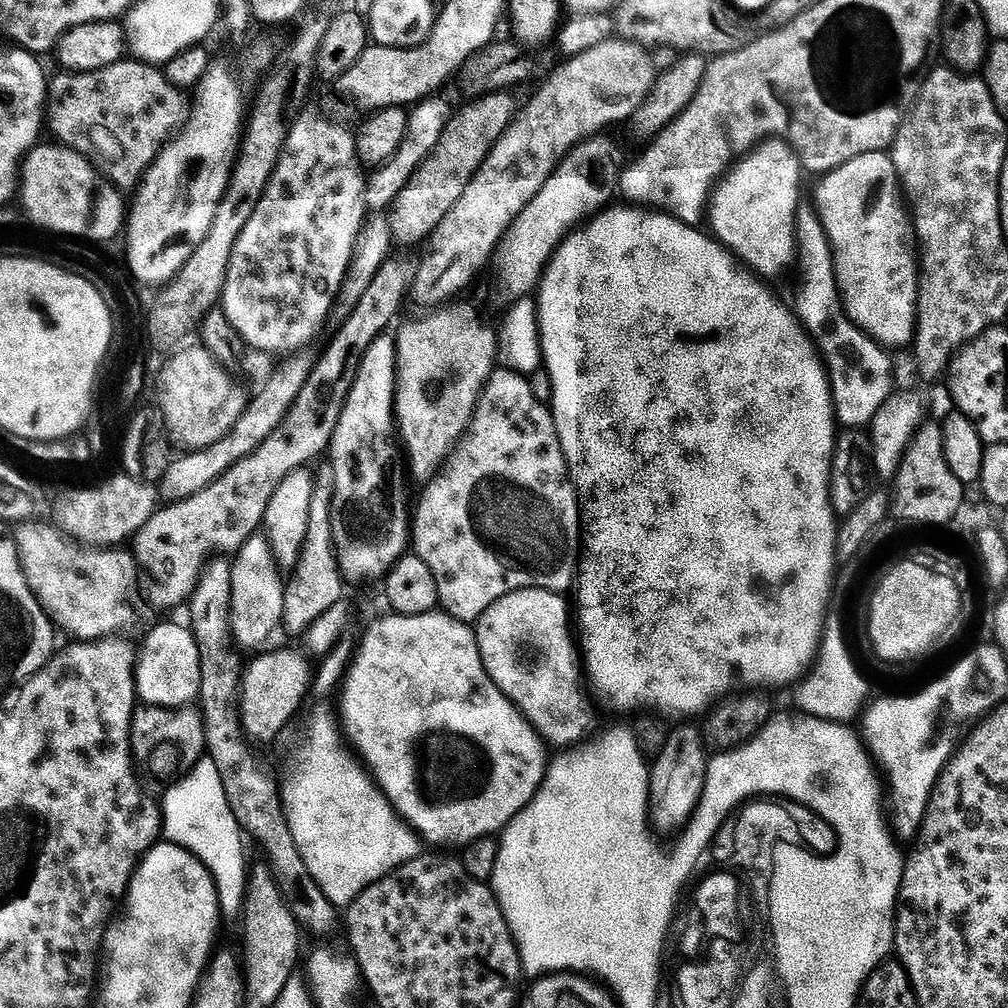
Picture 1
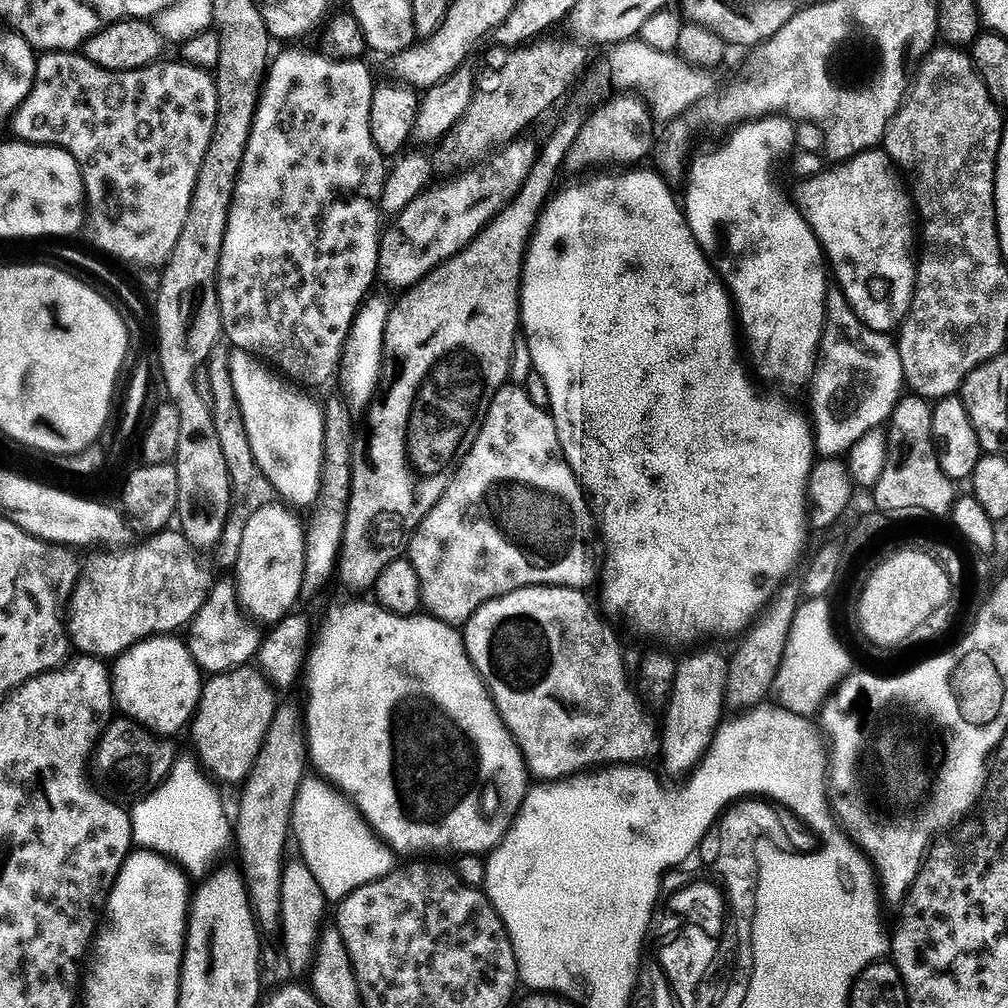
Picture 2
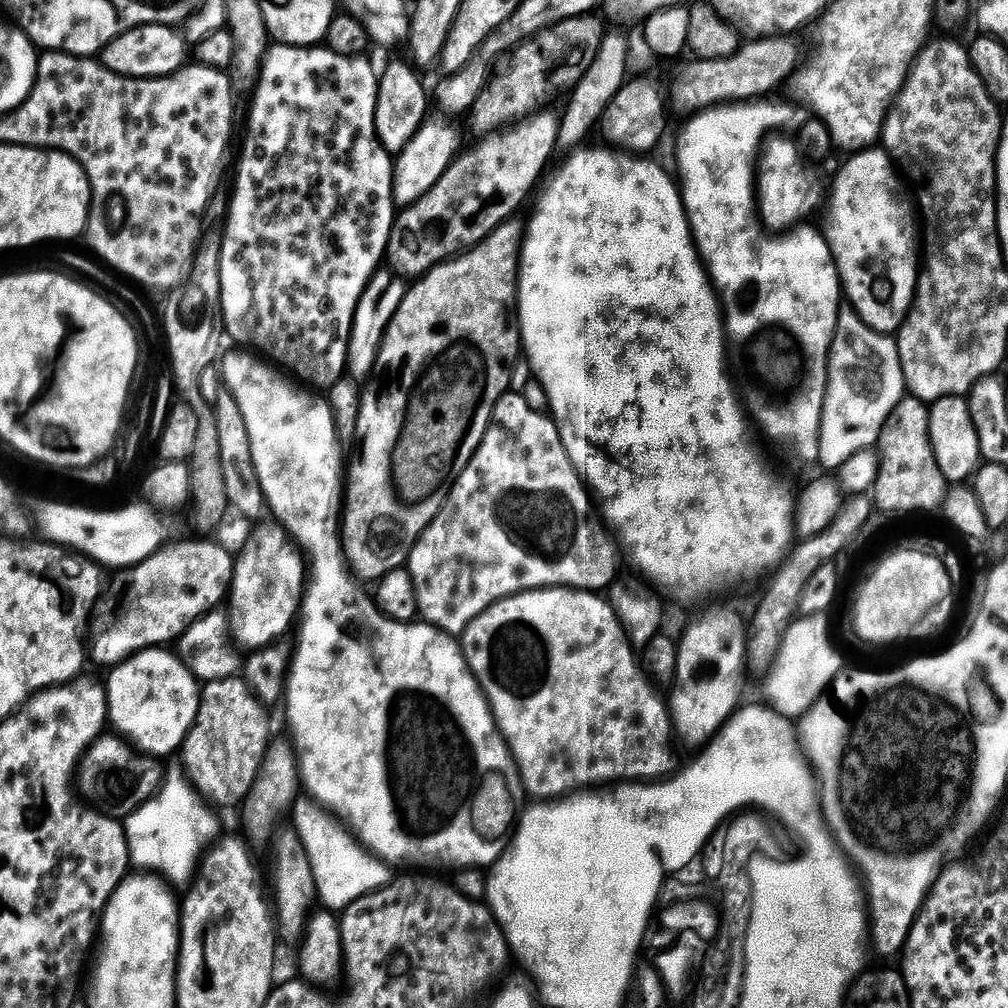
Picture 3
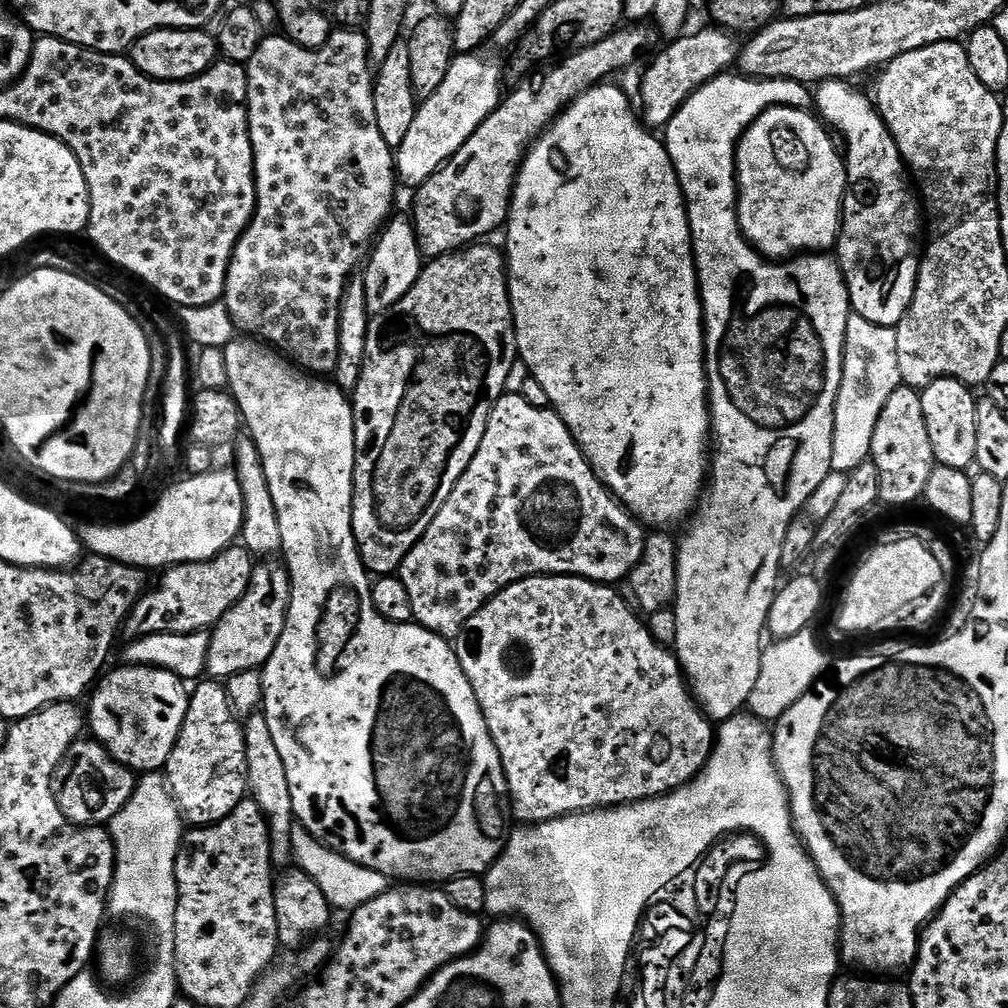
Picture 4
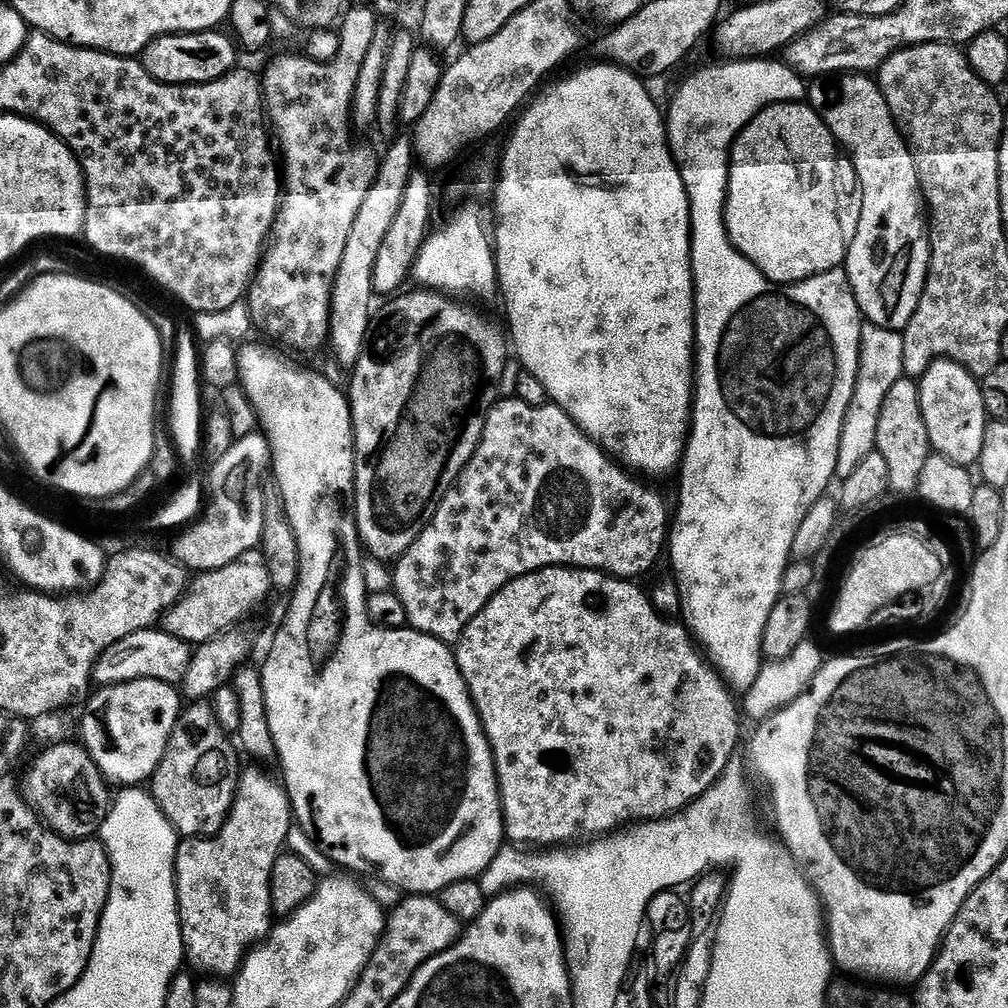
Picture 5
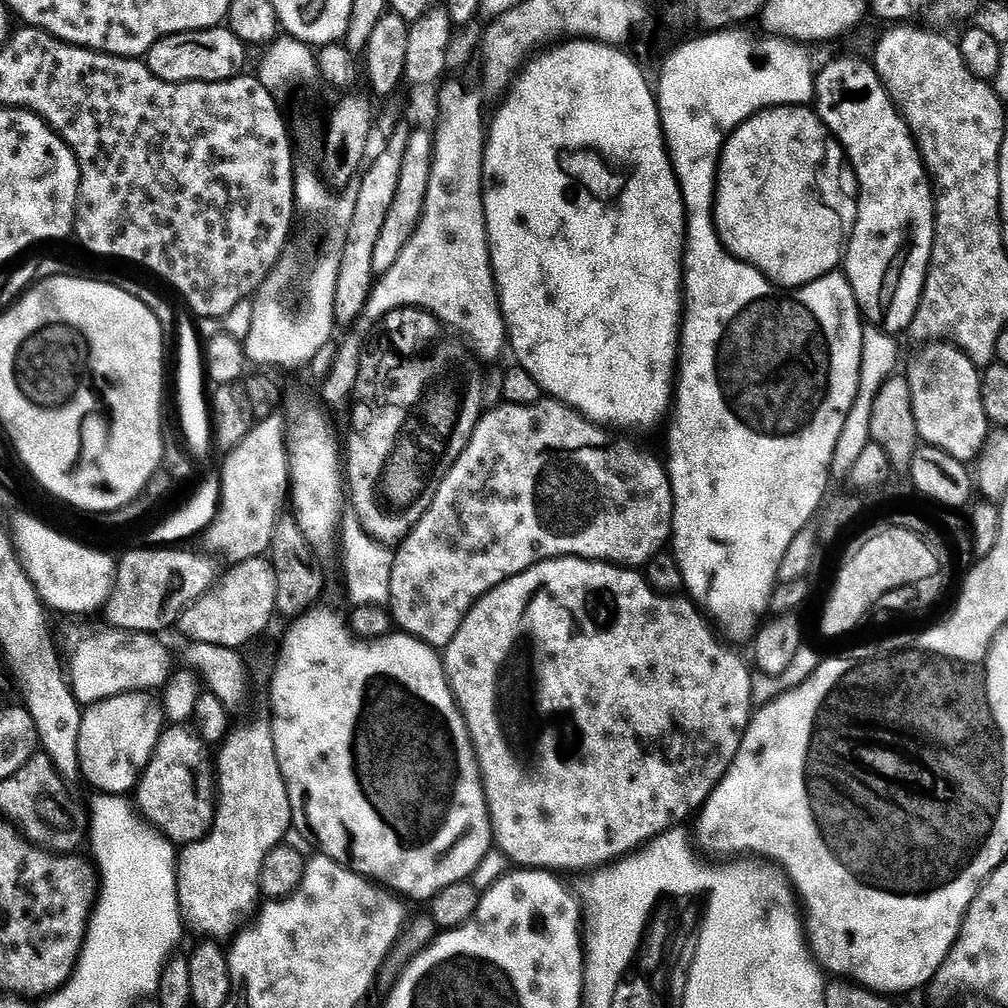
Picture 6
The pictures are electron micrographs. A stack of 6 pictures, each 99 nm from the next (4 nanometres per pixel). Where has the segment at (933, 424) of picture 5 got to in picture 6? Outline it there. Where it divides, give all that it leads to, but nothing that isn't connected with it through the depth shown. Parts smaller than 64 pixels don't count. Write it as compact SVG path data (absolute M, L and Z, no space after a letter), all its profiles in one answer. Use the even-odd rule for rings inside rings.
M928 342L906 371L914 422L925 445L950 454L955 460L972 462L988 441L990 425L982 410L981 369L968 355L947 342Z

